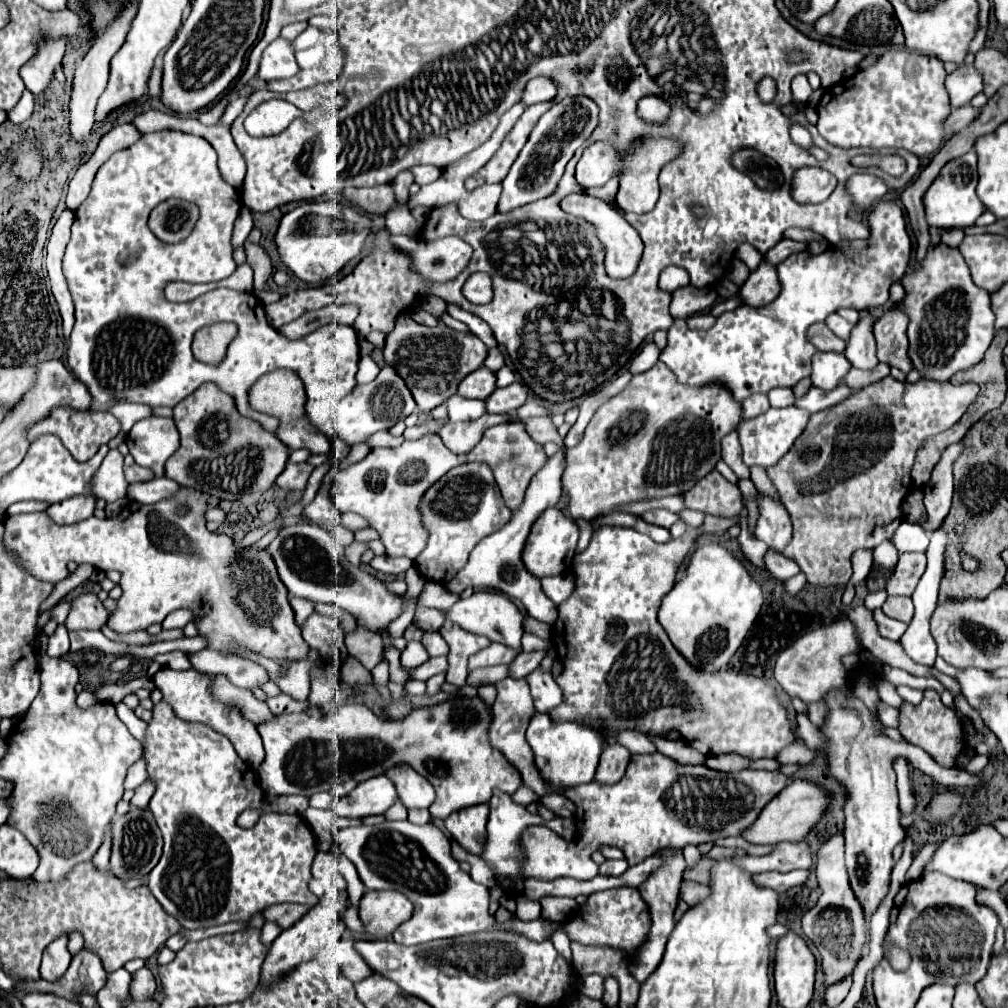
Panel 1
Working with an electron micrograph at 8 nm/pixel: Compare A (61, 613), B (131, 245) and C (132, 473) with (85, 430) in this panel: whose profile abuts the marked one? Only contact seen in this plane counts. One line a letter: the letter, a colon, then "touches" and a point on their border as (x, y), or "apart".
A: apart
B: touches (98, 410)
C: apart

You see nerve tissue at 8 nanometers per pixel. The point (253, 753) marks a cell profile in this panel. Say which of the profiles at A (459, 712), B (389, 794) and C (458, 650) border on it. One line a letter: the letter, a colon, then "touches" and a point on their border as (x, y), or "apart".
A: touches (263, 747)
B: apart
C: apart

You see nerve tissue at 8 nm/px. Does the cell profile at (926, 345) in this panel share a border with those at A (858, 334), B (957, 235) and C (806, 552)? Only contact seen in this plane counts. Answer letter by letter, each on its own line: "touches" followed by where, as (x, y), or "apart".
A: apart
B: touches (948, 245)
C: touches (935, 379)

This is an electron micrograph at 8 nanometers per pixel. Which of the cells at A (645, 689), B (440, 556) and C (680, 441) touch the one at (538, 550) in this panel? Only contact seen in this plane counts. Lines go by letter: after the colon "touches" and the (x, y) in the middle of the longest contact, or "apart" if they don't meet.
A: touches (571, 561)
B: apart
C: touches (568, 514)

